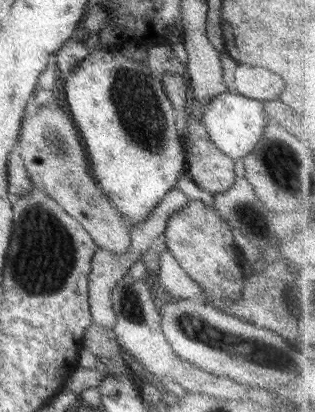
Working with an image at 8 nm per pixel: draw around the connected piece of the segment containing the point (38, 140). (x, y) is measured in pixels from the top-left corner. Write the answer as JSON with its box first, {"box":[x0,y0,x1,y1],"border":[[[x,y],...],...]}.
{"box":[16,104,131,256],"border":[[[56,104],[37,109],[35,116],[27,117],[20,124],[16,145],[32,185],[80,223],[99,249],[122,256],[131,247],[131,229],[126,226],[111,202],[97,189],[78,130]]]}

